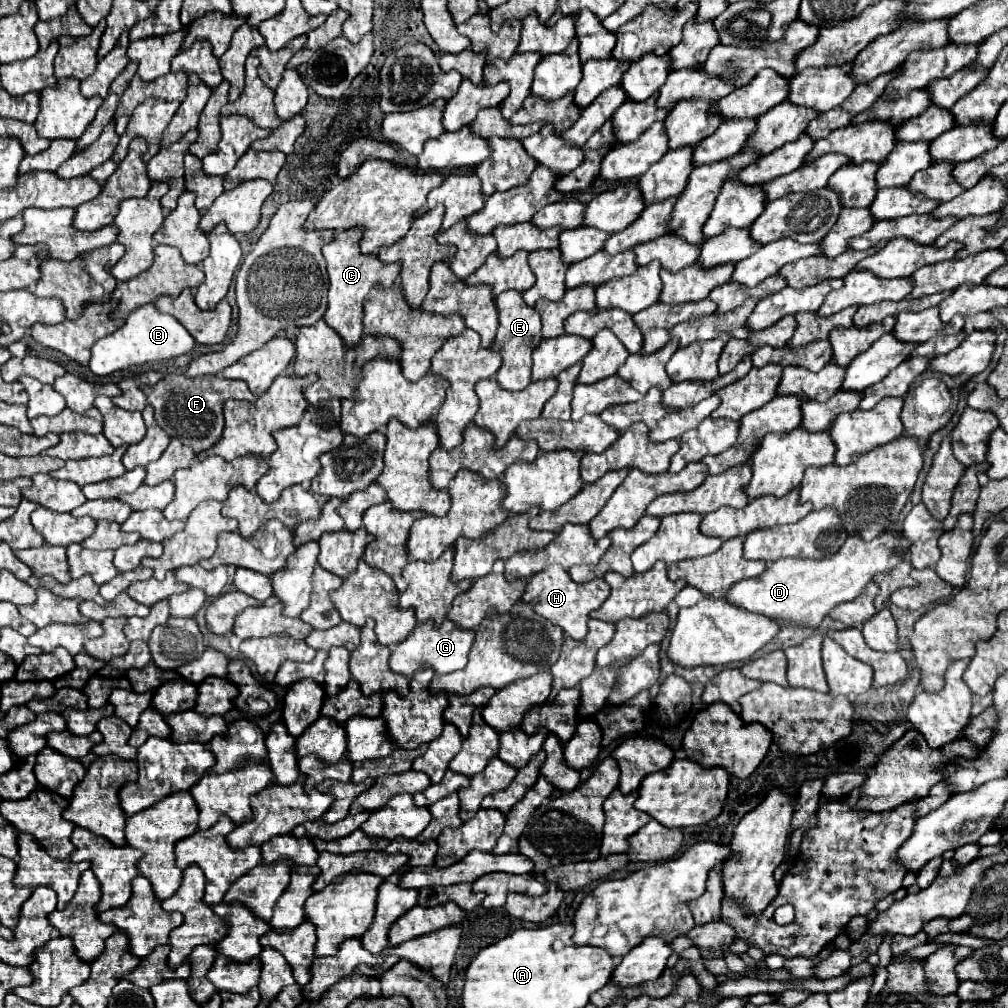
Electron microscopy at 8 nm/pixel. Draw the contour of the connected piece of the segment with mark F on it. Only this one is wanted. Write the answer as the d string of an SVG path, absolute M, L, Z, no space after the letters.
M167 375L157 385L151 387L149 403L155 409L157 425L169 435L181 439L189 445L195 453L207 451L221 439L221 431L225 427L223 421L223 403L227 399L243 399L255 401L255 395L249 391L245 381L231 381L217 375L203 375L203 377L187 377L187 375Z

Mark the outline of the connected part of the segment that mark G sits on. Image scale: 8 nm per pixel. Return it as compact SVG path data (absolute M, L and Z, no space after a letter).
M445 619L439 627L435 627L433 623L419 623L405 641L397 643L391 653L389 665L393 671L403 673L407 677L411 677L421 667L433 667L437 673L459 671L467 663L467 653L473 645L473 637L475 631L461 631L461 627L453 627L451 619Z

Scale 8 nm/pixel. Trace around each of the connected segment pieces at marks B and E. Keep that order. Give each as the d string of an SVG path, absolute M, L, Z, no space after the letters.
M153 303L139 307L137 311L133 311L125 325L119 327L115 333L111 333L105 339L99 339L93 347L91 347L91 371L99 377L109 375L113 371L121 371L133 365L143 365L143 363L151 363L151 361L165 361L165 359L173 359L179 355L189 353L195 347L195 339L189 335L189 331L171 315L163 315L157 311L157 307Z
M505 291L497 297L499 311L499 329L493 343L493 351L503 357L503 365L497 371L495 379L503 389L519 391L531 383L531 353L541 343L541 315L537 315L535 307L527 307L521 291Z

